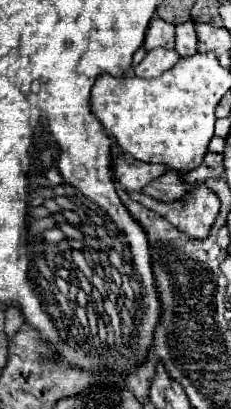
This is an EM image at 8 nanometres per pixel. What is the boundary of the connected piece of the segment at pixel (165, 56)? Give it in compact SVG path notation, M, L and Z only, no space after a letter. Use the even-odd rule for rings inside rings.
M164 47L152 49L144 57L144 61L134 69L134 73L136 73L136 77L142 77L142 79L160 77L170 67L174 67L178 61L180 61L180 55L176 51L170 51L170 49L164 49Z

